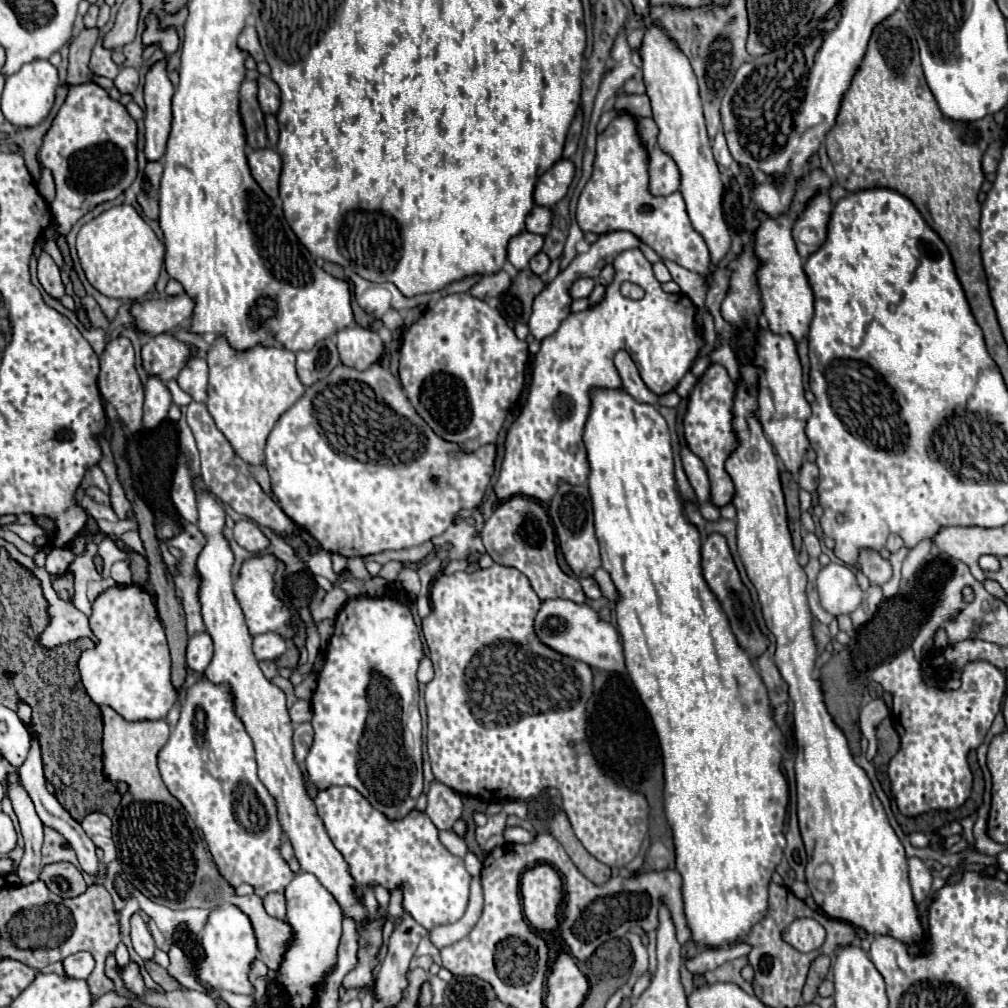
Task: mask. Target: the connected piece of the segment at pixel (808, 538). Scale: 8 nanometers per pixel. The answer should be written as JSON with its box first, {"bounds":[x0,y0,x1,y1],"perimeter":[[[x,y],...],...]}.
{"bounds":[804,533,822,557],"perimeter":[[[806,533],[806,535],[804,535],[804,545],[806,545],[810,557],[818,557],[818,555],[822,553],[820,541],[818,541],[818,537],[816,537],[814,533]]]}

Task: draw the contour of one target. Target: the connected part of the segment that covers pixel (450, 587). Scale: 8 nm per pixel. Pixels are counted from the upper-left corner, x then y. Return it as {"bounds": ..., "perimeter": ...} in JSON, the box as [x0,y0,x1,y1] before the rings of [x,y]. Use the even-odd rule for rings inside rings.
{"bounds":[422,563,648,867],"perimeter":[[[494,563],[490,569],[436,577],[432,585],[432,613],[422,619],[426,647],[434,663],[434,679],[424,691],[432,773],[436,781],[456,793],[480,797],[486,803],[504,799],[528,801],[544,787],[556,787],[572,829],[586,851],[608,867],[624,867],[638,855],[646,837],[648,803],[642,795],[618,787],[596,765],[584,741],[584,711],[592,697],[592,671],[586,663],[564,657],[536,639],[532,619],[538,609],[540,599],[528,579],[510,567]],[[570,739],[576,747],[570,747]]]}

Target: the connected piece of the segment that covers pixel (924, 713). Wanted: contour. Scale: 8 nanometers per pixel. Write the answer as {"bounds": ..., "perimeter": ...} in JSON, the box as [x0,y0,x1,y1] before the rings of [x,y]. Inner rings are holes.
{"bounds":[872,648,1004,815],"perimeter":[[[907,648],[898,657],[894,657],[888,663],[878,665],[872,675],[872,681],[880,683],[884,691],[892,693],[894,703],[892,703],[892,721],[896,723],[900,731],[900,751],[890,759],[888,763],[888,777],[892,785],[892,795],[896,799],[896,805],[902,815],[920,815],[930,809],[956,809],[960,807],[970,791],[972,791],[972,771],[968,767],[968,751],[976,749],[982,741],[984,735],[988,733],[996,713],[1000,711],[1000,703],[1004,697],[1004,675],[992,667],[990,663],[968,663],[962,673],[962,687],[958,691],[942,691],[936,687],[928,687],[922,681],[922,671],[920,663],[914,659],[914,653],[911,648]]]}

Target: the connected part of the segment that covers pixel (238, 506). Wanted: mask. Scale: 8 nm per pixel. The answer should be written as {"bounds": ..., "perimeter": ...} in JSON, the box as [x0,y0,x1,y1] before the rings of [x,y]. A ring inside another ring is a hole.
{"bounds":[188,401,298,537],"perimeter":[[[192,401],[188,405],[188,425],[196,437],[198,443],[198,451],[200,451],[200,461],[202,461],[202,479],[206,483],[206,487],[222,501],[228,503],[236,513],[242,513],[250,519],[254,519],[260,525],[266,525],[270,529],[274,529],[280,537],[288,535],[298,535],[292,521],[284,515],[284,511],[262,491],[262,487],[256,483],[256,479],[250,475],[246,463],[234,455],[230,443],[224,439],[224,435],[220,435],[220,431],[216,431],[216,425],[212,423],[212,417],[206,411],[204,403],[196,403]]]}

